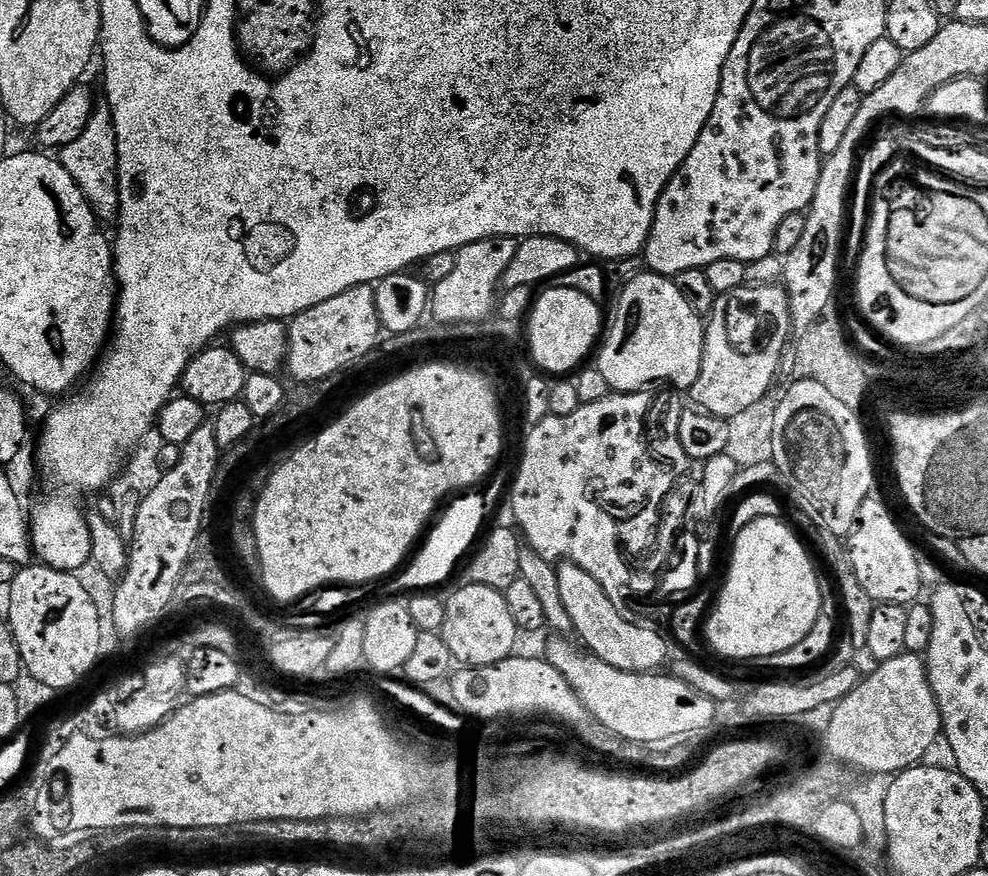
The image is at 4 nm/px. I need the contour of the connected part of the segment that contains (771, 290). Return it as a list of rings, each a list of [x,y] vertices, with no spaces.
[[[749,283],[738,290],[719,293],[706,320],[702,370],[698,370],[698,382],[694,382],[690,390],[690,396],[696,399],[693,400],[695,407],[730,421],[734,414],[742,414],[742,410],[747,410],[754,406],[754,402],[763,400],[773,391],[772,383],[776,380],[776,371],[780,368],[780,359],[784,356],[788,335],[793,335],[793,332],[788,291],[779,283]]]

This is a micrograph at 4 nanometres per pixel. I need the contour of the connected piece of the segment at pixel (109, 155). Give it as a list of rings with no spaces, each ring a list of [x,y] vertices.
[[[107,106],[97,107],[93,112],[86,130],[82,130],[82,138],[70,142],[70,146],[59,149],[60,165],[68,171],[70,178],[82,190],[86,202],[101,222],[119,221],[120,218],[120,185],[116,182],[118,170],[118,142],[112,110]]]

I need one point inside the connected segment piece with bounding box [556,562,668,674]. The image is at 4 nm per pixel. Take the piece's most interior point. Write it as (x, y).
(613, 637)

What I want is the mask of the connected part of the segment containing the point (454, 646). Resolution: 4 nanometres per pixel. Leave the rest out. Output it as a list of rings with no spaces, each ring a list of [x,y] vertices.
[[[465,583],[463,587],[444,600],[446,622],[439,631],[446,646],[450,646],[453,661],[460,666],[481,668],[507,660],[517,651],[518,629],[514,617],[510,615],[510,609],[506,607],[504,593],[477,584]]]

